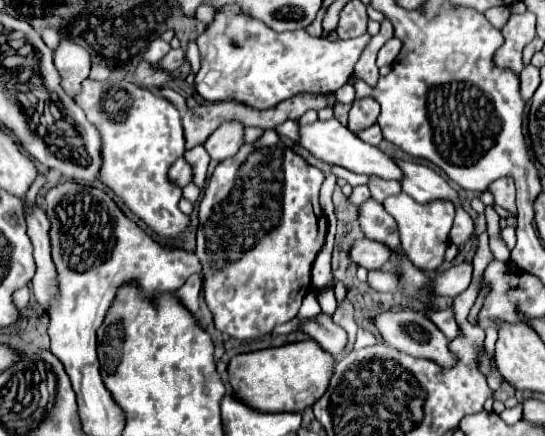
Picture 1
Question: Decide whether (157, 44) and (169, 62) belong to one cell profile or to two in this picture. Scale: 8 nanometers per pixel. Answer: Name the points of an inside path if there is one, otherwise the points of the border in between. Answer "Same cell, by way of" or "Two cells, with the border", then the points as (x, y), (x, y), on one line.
Two cells, with the border (153, 64), (156, 64), (159, 61), (159, 58), (162, 58), (164, 57), (164, 55), (167, 55), (170, 52), (171, 48)

